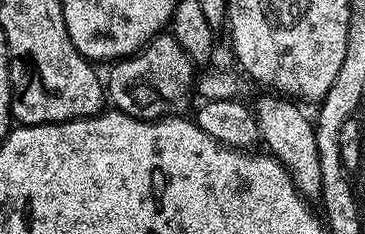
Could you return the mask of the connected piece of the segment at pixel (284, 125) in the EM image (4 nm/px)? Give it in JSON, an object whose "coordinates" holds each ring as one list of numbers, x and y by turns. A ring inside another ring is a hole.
{"coordinates":[[280,95,264,97,254,105,256,122,260,128,260,141,268,144,267,152,282,163,292,176,297,191,306,199,319,198,322,191,322,163,318,163,318,139,311,116,299,109,297,102]]}

